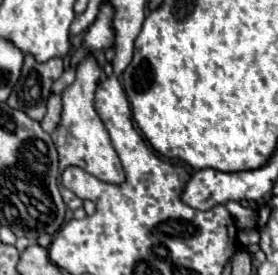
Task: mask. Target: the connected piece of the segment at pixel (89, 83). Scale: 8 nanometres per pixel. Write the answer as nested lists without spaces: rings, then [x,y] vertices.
[[[88,55],[76,67],[76,81],[70,87],[66,87],[62,93],[62,115],[60,115],[60,123],[56,131],[52,133],[52,139],[60,155],[60,169],[78,165],[100,181],[124,181],[126,177],[124,177],[122,163],[112,147],[112,141],[104,123],[94,111],[94,91],[96,91],[98,79],[100,79],[100,65],[94,55]]]

